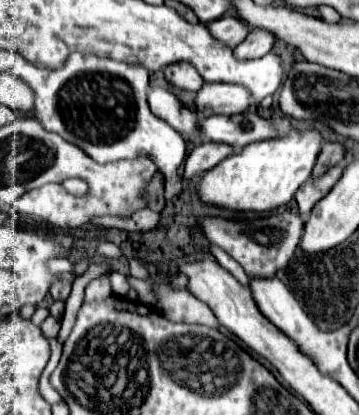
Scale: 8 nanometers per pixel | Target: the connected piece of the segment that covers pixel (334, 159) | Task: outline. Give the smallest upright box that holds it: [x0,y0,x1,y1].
[313,143,343,179]

